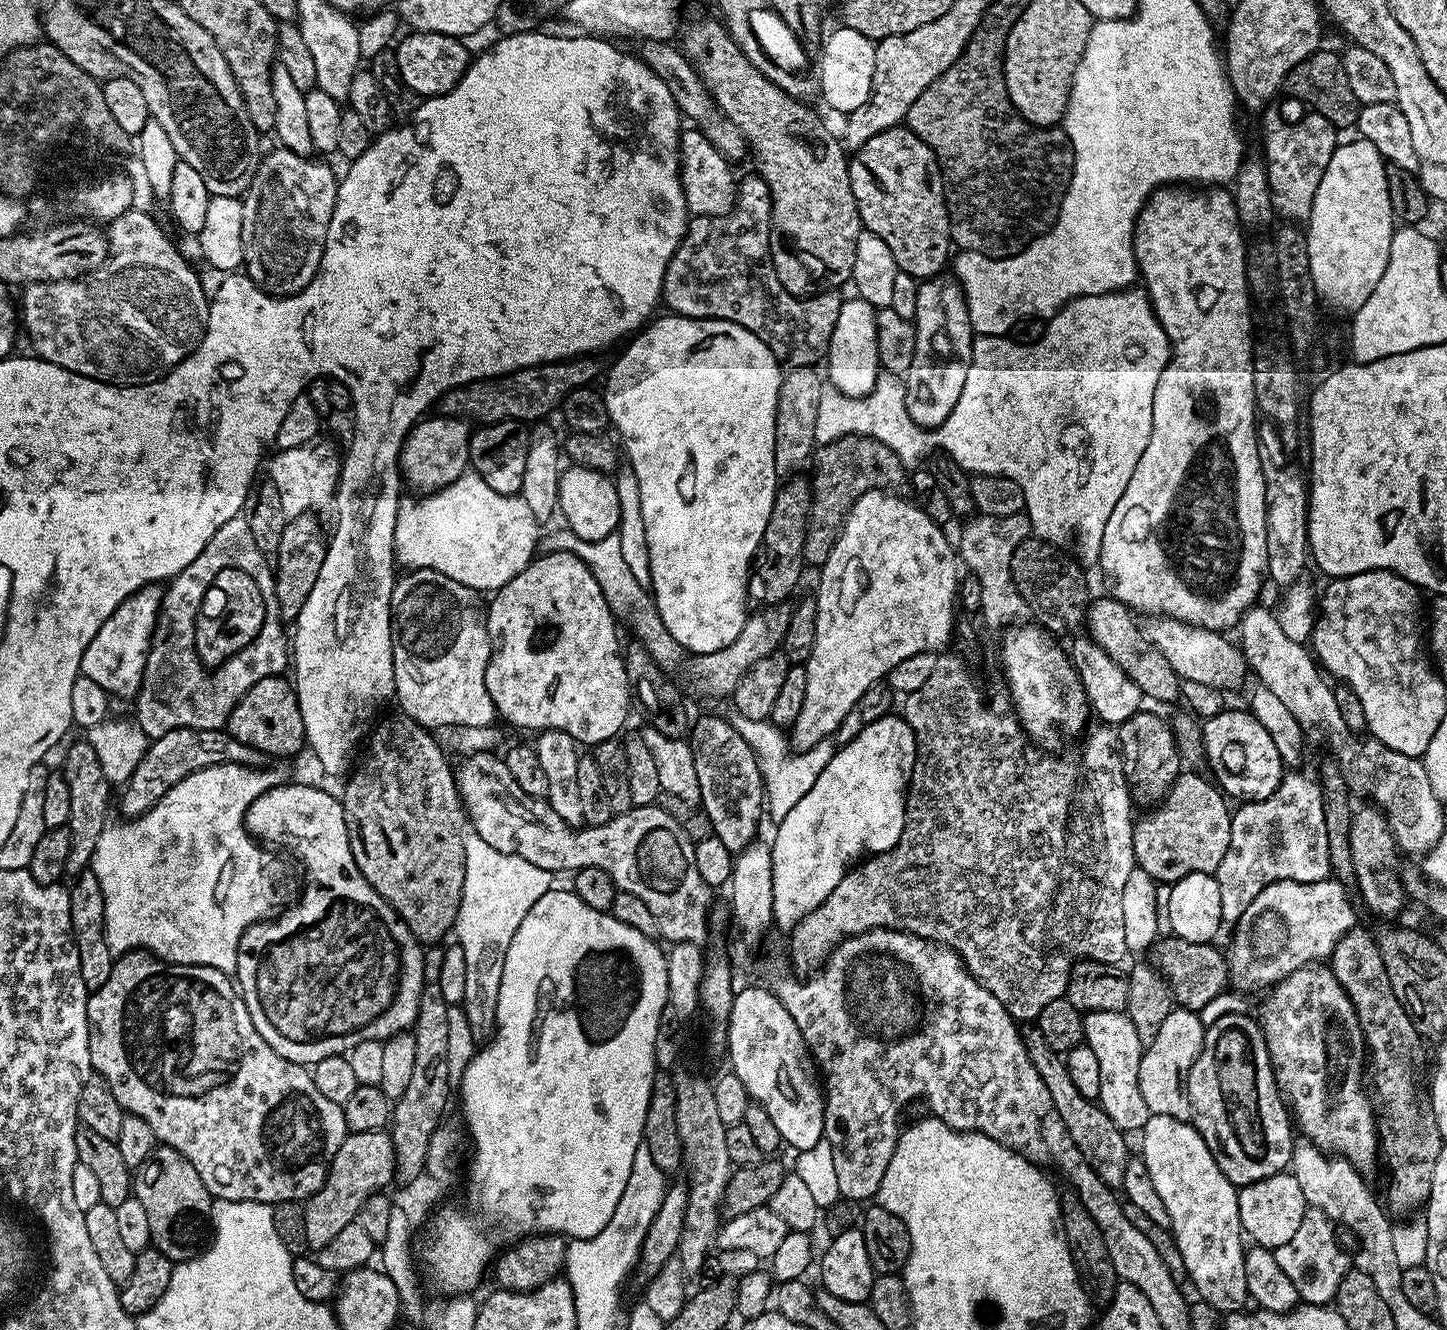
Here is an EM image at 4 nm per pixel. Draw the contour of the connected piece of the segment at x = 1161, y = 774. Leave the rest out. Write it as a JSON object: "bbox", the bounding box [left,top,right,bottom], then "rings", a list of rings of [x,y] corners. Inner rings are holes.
{"bbox":[1118,710,1182,805],"rings":[[[1141,710],[1118,725],[1118,735],[1119,751],[1124,761],[1124,779],[1128,781],[1133,801],[1137,805],[1155,805],[1163,800],[1182,771],[1182,757],[1176,746],[1173,725],[1152,712]]]}

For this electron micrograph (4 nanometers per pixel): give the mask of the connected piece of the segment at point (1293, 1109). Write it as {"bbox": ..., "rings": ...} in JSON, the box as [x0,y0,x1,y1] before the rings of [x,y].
{"bbox":[1258,962,1378,1170],"rings":[[[1317,962],[1314,964],[1308,964],[1305,968],[1299,968],[1298,970],[1294,970],[1287,976],[1284,980],[1279,980],[1275,986],[1271,989],[1272,992],[1268,996],[1268,1001],[1264,1004],[1264,1009],[1261,1010],[1260,1016],[1258,1015],[1258,1023],[1261,1028],[1264,1029],[1264,1040],[1268,1043],[1268,1053],[1270,1054],[1270,1058],[1272,1059],[1272,1067],[1276,1074],[1276,1083],[1283,1095],[1286,1097],[1287,1103],[1290,1105],[1290,1112],[1291,1115],[1294,1117],[1295,1123],[1298,1125],[1299,1131],[1300,1128],[1304,1131],[1303,1139],[1305,1141],[1311,1142],[1316,1145],[1317,1148],[1329,1153],[1335,1154],[1337,1157],[1346,1159],[1352,1163],[1353,1166],[1356,1167],[1357,1170],[1365,1170],[1364,1168],[1368,1168],[1371,1166],[1372,1163],[1377,1163],[1378,1160],[1378,1117],[1374,1111],[1374,1104],[1373,1101],[1370,1099],[1369,1093],[1366,1091],[1364,1093],[1364,1088],[1360,1083],[1365,1083],[1366,1080],[1366,1045],[1364,1042],[1364,1035],[1362,1034],[1362,1030],[1360,1029],[1360,1023],[1358,1022],[1358,1014],[1354,1010],[1354,1006],[1350,1002],[1350,998],[1346,994],[1346,990],[1342,990],[1342,986],[1338,982],[1338,978],[1334,978],[1334,974],[1332,973],[1331,967],[1325,966],[1323,963]]]}

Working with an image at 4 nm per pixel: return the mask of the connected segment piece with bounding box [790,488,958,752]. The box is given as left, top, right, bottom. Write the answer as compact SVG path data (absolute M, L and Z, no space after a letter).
M879 488L862 494L848 512L840 537L819 569L820 589L814 592L817 632L813 652L806 663L806 702L802 702L802 711L790 729L796 752L805 752L818 742L835 737L842 718L850 714L854 702L866 690L881 683L898 662L906 662L914 654L939 653L949 647L952 627L958 617L958 552L953 541L951 544L944 537L945 529L935 524L919 504L908 500L895 491Z

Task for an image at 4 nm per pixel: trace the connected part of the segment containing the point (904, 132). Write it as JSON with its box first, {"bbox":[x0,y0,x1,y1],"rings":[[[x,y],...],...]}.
{"bbox":[848,126,954,282],"rings":[[[906,126],[887,128],[874,134],[874,138],[870,138],[859,150],[851,153],[848,173],[861,225],[867,231],[878,234],[878,238],[882,238],[882,242],[890,246],[890,254],[894,254],[897,269],[912,276],[917,282],[941,275],[947,264],[949,267],[954,245],[944,201],[944,183],[934,150],[930,150],[930,146],[926,146],[926,142],[922,142],[922,138],[918,138],[918,134],[914,134]]]}

